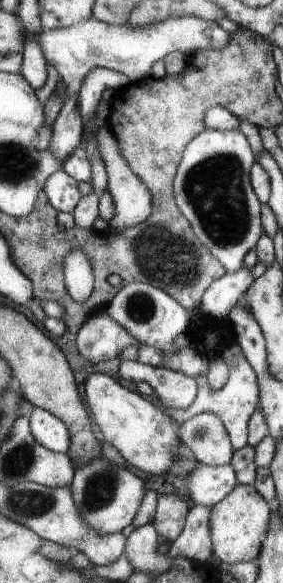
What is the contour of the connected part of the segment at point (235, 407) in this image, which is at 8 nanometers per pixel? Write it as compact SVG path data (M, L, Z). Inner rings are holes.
M224 352L218 358L222 359L228 365L228 381L219 390L211 390L208 387L205 375L196 375L194 381L198 385L198 391L192 403L186 409L170 409L170 407L163 406L161 408L177 424L186 421L190 416L202 413L202 411L210 411L210 413L218 415L218 419L220 419L228 434L232 449L236 451L247 445L248 419L254 413L254 409L256 409L258 403L257 377L243 355Z

